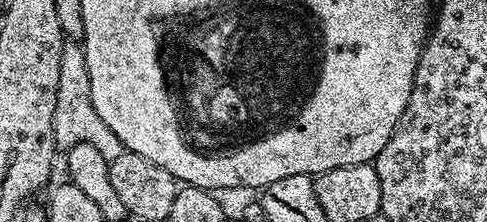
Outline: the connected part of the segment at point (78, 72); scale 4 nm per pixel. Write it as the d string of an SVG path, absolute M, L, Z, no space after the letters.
M66 43L59 63L59 95L55 95L55 143L58 150L68 151L77 145L96 147L109 162L123 152L119 135L99 119L99 111L91 101L91 75L87 75L85 50L80 44Z

